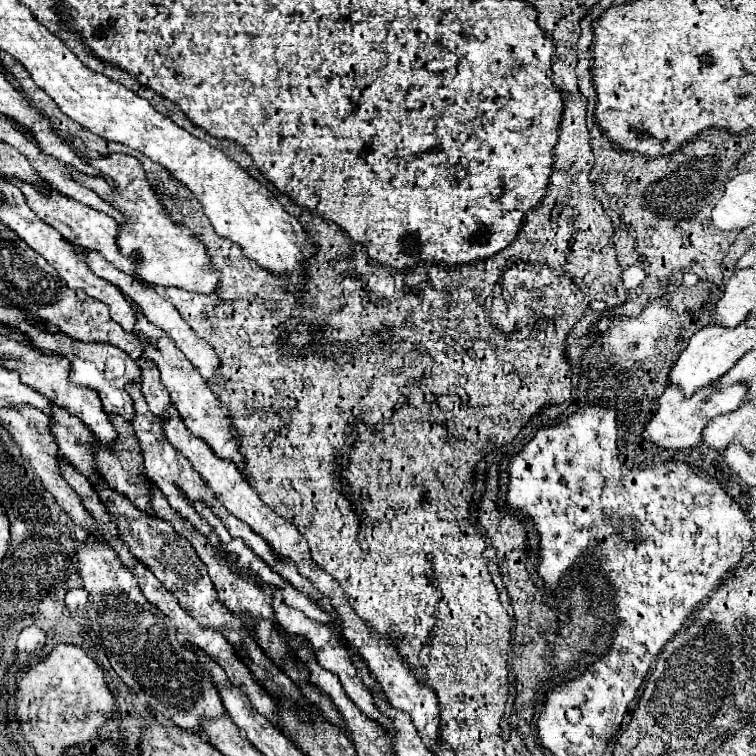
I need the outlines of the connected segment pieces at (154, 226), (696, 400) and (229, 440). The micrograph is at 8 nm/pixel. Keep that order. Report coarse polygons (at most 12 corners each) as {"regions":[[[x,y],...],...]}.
{"regions":[[[126,154],[68,168],[124,214],[118,246],[144,282],[214,294],[206,246],[174,222]],[[670,384],[644,438],[694,448],[714,416],[736,410],[752,384],[710,384],[686,398]],[[138,312],[144,356],[160,370],[188,430],[218,458],[244,468],[228,408],[172,344]]]}

